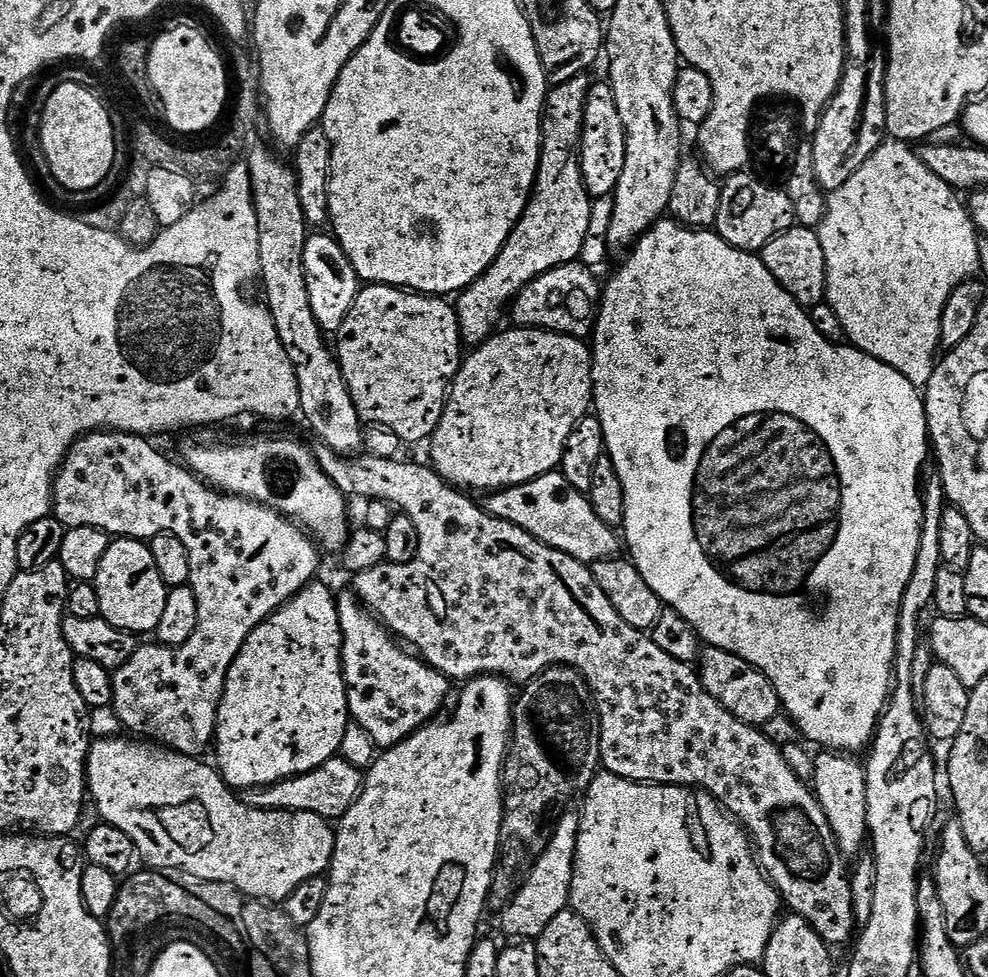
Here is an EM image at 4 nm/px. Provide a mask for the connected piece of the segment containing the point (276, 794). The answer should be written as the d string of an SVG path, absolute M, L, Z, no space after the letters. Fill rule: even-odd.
M333 758L301 776L291 776L288 780L266 784L263 788L243 789L242 799L251 808L271 812L309 812L318 814L323 820L336 822L346 814L346 810L350 810L350 806L354 806L354 802L364 791L364 778L365 773L361 769L355 768L343 758Z

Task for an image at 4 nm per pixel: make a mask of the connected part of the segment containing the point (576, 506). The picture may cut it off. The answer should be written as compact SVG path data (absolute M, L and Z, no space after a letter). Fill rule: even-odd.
M559 470L513 488L493 491L488 498L486 511L491 516L526 530L535 540L562 550L570 554L570 558L578 558L583 564L591 566L597 560L611 560L619 553L616 551L620 544L622 548L617 529L606 526L606 522L602 522L602 518L594 514L594 506L588 501L587 495L570 486L564 473Z

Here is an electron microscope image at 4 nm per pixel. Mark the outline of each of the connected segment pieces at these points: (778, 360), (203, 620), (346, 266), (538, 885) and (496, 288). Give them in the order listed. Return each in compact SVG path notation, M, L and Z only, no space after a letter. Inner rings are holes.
M662 218L647 232L644 237L632 245L630 251L623 257L624 265L609 278L608 284L603 285L600 297L600 312L596 315L596 327L590 337L592 350L592 398L594 401L594 415L602 422L604 447L606 454L614 462L614 470L618 470L618 478L622 478L622 486L626 494L626 518L622 529L623 539L626 541L628 552L633 566L646 578L646 586L658 594L661 605L673 608L686 622L694 626L701 641L713 648L721 648L730 654L738 654L750 666L757 668L778 690L780 707L785 713L796 719L800 732L809 740L807 743L821 744L824 750L831 750L841 754L860 754L871 745L872 737L876 734L876 726L880 723L880 715L888 707L888 697L892 695L892 666L896 663L896 639L898 638L898 622L900 621L900 603L902 594L906 594L906 586L910 582L910 574L914 574L914 562L918 558L920 545L920 531L924 525L924 501L922 499L922 480L920 471L924 468L924 459L930 456L930 437L928 435L928 419L924 413L924 398L921 389L913 384L898 370L886 366L886 362L878 362L878 358L870 358L865 352L859 352L851 346L837 346L826 342L818 330L814 330L811 315L801 308L800 303L766 270L759 255L743 252L730 246L712 230L697 230L685 228L676 223L675 219Z
M101 430L99 432L90 432L86 436L79 437L68 457L61 464L59 472L56 474L56 483L52 486L52 506L54 514L64 524L65 529L81 528L90 526L108 533L112 538L127 538L138 540L141 538L151 538L170 533L177 536L186 546L186 554L190 554L190 578L188 587L194 590L194 598L198 598L198 626L194 634L190 634L190 642L186 642L177 648L165 648L159 642L151 642L145 646L137 647L134 658L126 662L126 666L115 669L112 672L112 681L114 682L114 698L112 699L112 709L118 714L121 725L128 728L129 733L135 734L140 738L147 738L152 742L159 742L163 747L173 751L180 752L184 756L199 757L200 751L204 747L213 743L216 734L216 719L220 709L220 699L224 693L224 683L228 677L230 666L234 658L242 650L246 638L257 628L266 618L270 618L281 608L283 604L293 600L304 587L313 583L317 579L316 571L320 568L321 549L315 540L311 539L307 532L299 524L293 522L283 512L277 512L275 508L267 508L265 504L259 504L257 500L247 500L245 496L229 496L227 492L219 491L209 486L201 480L195 472L187 467L175 464L172 460L167 460L158 449L155 448L151 439L142 436L132 436L129 432L118 432L115 430Z
M324 234L309 235L306 242L304 251L306 294L310 294L310 310L314 310L318 326L326 334L335 334L340 331L342 322L346 322L346 314L350 314L354 306L362 281L336 237L331 234L320 235Z
M569 810L561 816L560 821L556 824L556 833L550 838L550 842L546 846L546 850L542 854L542 858L538 858L538 862L532 868L532 872L526 878L526 882L519 890L517 890L515 896L508 901L506 907L503 909L504 912L504 932L508 936L516 936L512 938L519 938L524 942L535 941L542 934L542 930L546 930L546 926L550 926L550 918L558 918L560 912L565 911L569 907L570 901L568 895L570 894L570 886L572 885L572 875L574 874L574 858L576 857L576 847L578 846L578 830L580 829L580 818L575 811Z
M587 75L570 78L570 82L557 84L542 100L542 131L540 133L540 161L536 184L532 187L532 197L528 199L522 218L514 226L510 238L506 238L506 246L494 258L494 262L479 278L455 297L454 307L460 339L465 345L479 346L488 341L488 337L497 331L500 319L505 319L506 309L516 299L516 295L526 285L532 283L537 276L546 274L563 264L570 264L581 259L580 251L588 240L588 231L592 228L593 197L588 194L584 185L584 175L580 165L580 143L584 129L584 111L588 101L590 80Z

